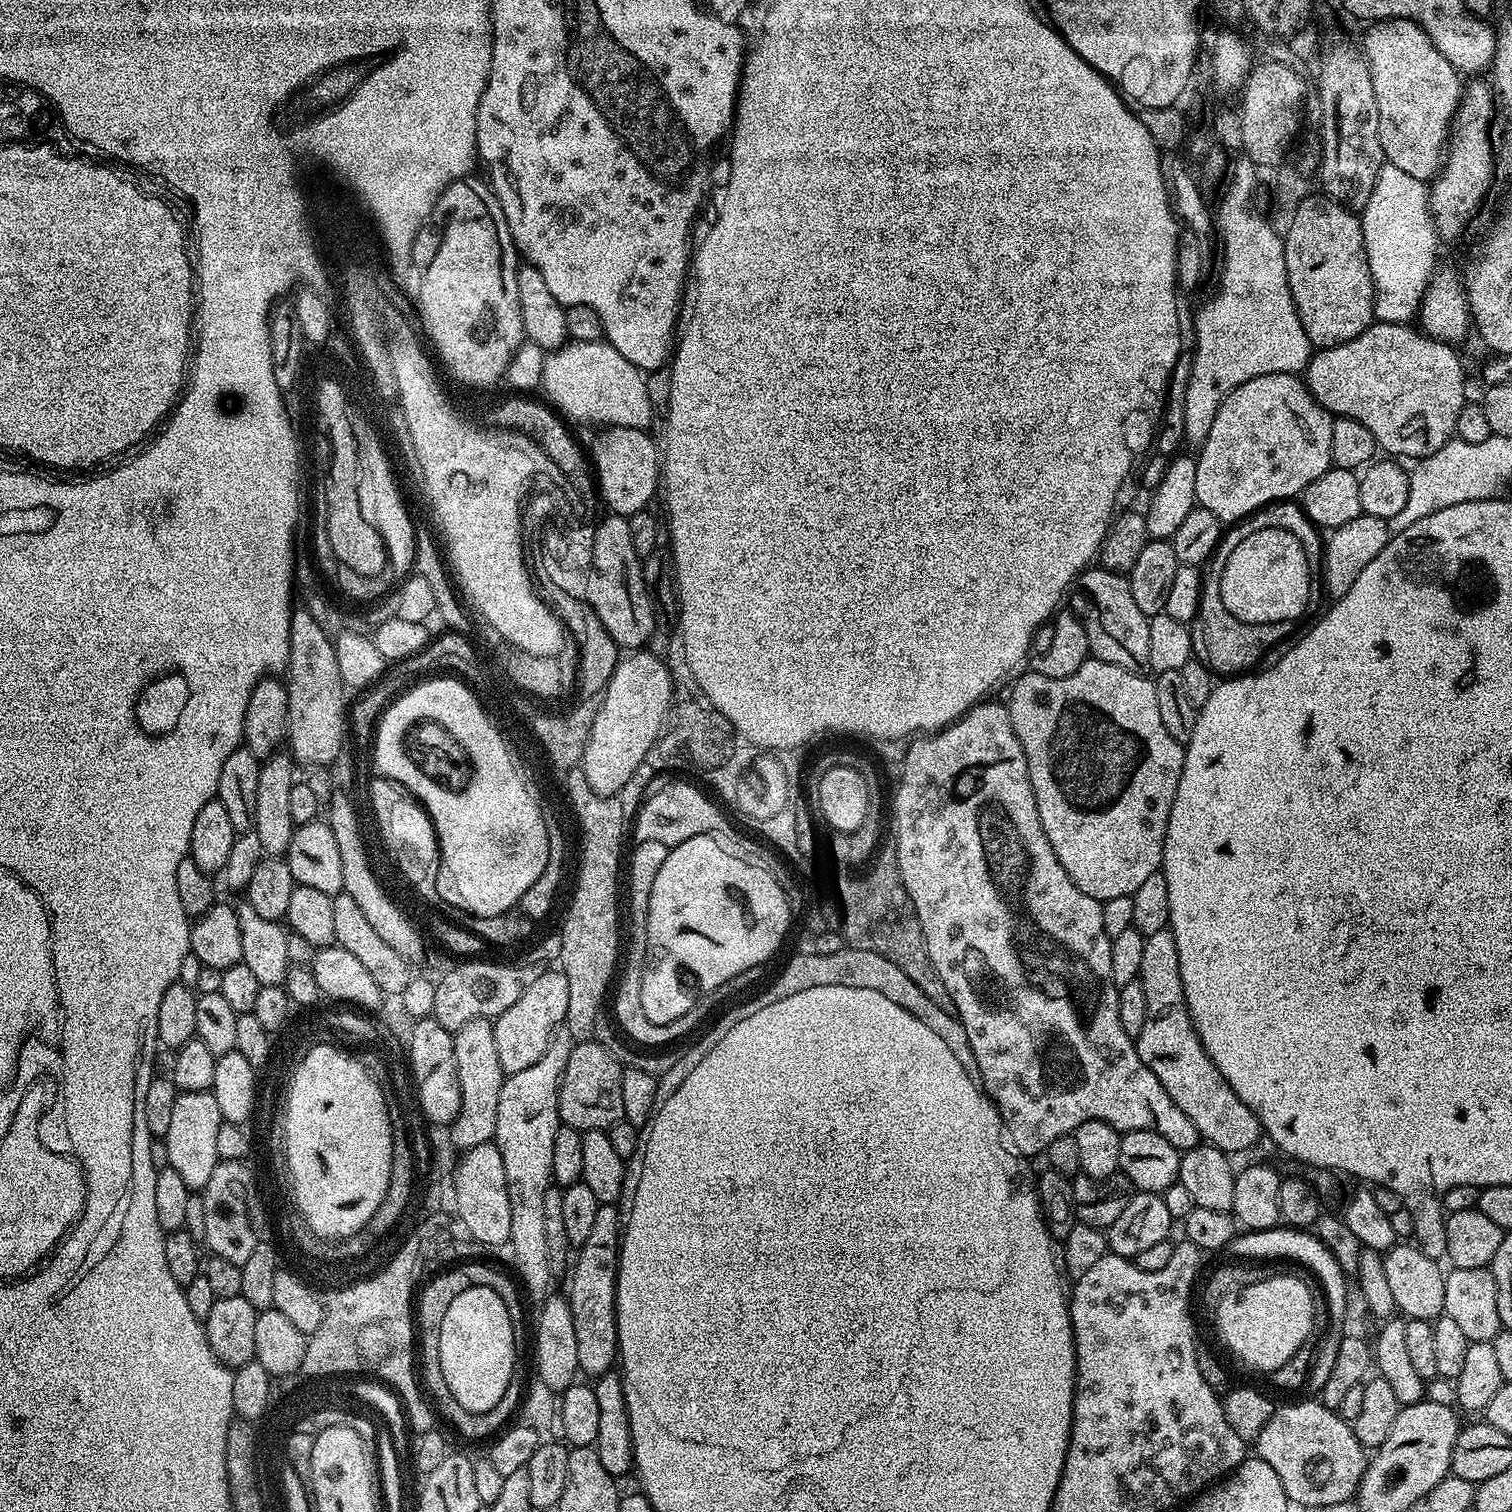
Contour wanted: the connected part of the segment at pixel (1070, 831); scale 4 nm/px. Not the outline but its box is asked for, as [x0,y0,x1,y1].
[1006,658,1185,902]

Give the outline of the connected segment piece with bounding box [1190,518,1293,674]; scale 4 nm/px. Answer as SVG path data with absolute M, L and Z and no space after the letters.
M1245 518L1227 529L1226 535L1220 541L1220 547L1216 549L1207 565L1206 575L1202 580L1200 605L1190 625L1193 657L1201 660L1216 674L1240 674L1259 665L1264 652L1270 650L1270 646L1293 635L1288 629L1288 624L1280 624L1280 628L1244 628L1244 624L1236 624L1236 620L1232 620L1232 616L1228 616L1228 612L1220 608L1220 596L1216 596L1216 584L1220 584L1220 564L1224 564L1224 556L1232 552L1232 540L1228 536L1248 536L1252 528L1264 528L1264 518Z

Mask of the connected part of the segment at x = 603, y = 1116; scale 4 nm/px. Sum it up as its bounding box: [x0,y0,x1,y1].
[558,1042,624,1133]

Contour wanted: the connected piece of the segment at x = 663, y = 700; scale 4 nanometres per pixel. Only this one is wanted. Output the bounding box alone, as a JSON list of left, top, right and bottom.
[582,650,674,797]

